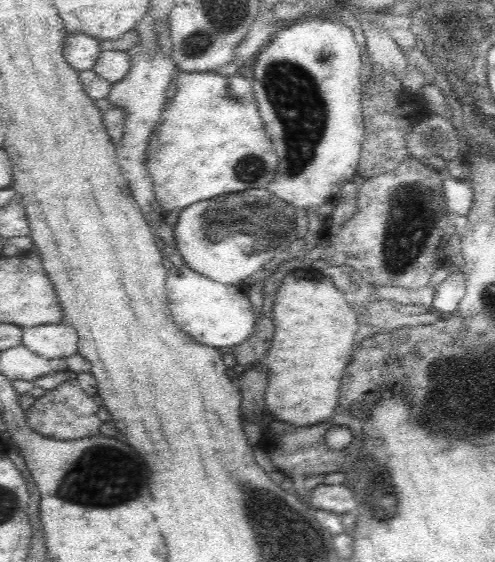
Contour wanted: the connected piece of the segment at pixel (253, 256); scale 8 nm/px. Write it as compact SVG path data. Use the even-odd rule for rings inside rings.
M268 189L248 190L248 192L234 192L228 196L216 196L216 200L201 200L183 208L179 219L174 226L177 249L186 265L194 272L220 282L220 284L236 284L244 282L244 278L252 276L262 269L268 260L272 260L297 240L298 222L296 221L297 208L278 198Z

